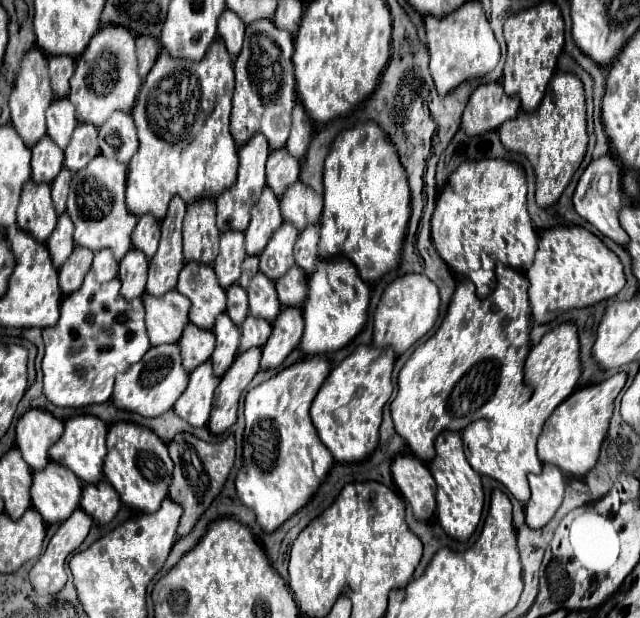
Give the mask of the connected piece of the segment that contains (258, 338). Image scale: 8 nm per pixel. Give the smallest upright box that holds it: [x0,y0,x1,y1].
[238,317,272,353]

